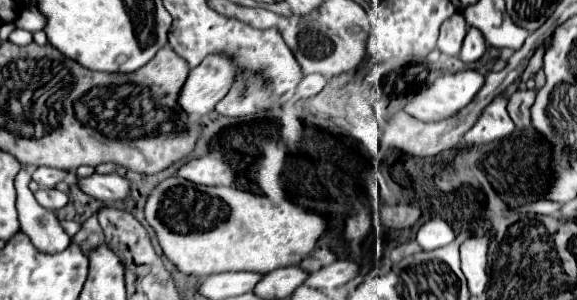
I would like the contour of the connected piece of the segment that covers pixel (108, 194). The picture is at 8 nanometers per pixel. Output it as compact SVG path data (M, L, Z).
M91 174L87 178L77 178L77 186L95 200L115 202L129 194L129 180L121 174Z

